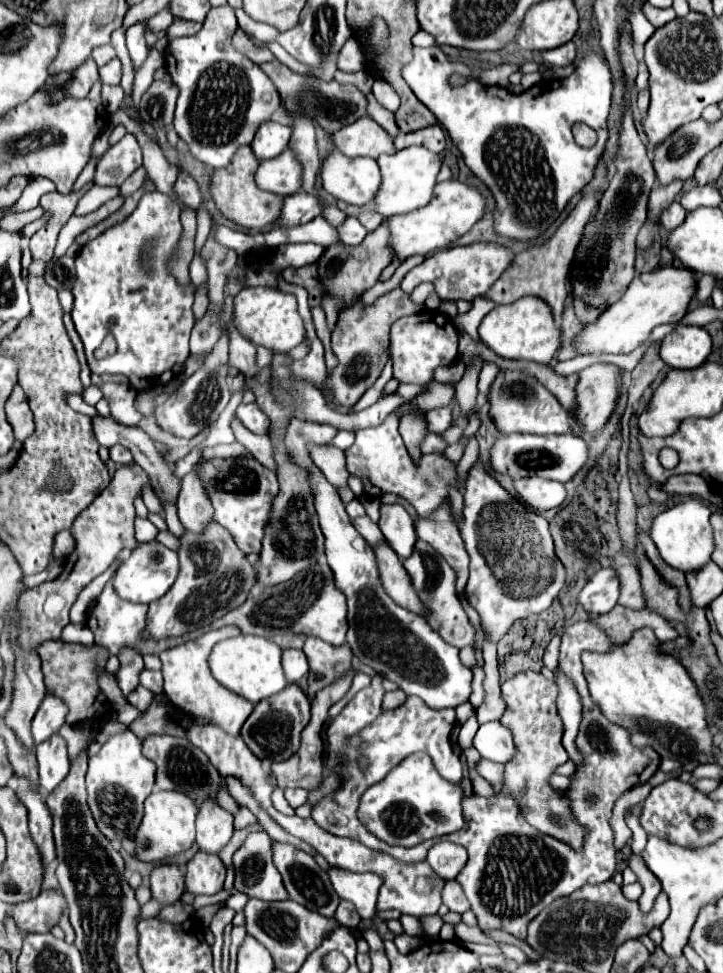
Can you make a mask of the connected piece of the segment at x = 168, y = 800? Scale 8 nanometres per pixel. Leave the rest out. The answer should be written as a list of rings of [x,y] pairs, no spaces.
[[[155,790],[145,800],[145,816],[135,836],[135,844],[137,844],[135,856],[145,862],[155,862],[155,860],[161,862],[169,856],[187,850],[195,842],[195,816],[197,816],[197,806],[189,796],[181,792]]]

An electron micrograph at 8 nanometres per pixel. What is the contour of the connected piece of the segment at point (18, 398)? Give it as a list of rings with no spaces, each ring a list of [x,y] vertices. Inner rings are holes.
[[[15,386],[7,404],[5,404],[5,412],[7,412],[7,420],[13,428],[13,434],[15,434],[15,440],[19,442],[25,442],[25,438],[29,436],[29,432],[33,432],[33,414],[29,410],[29,404],[27,404],[27,396],[25,392]]]

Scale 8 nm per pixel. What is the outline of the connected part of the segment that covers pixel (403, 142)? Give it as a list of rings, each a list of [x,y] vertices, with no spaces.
[[[433,124],[433,126],[425,128],[425,130],[399,134],[394,138],[393,142],[397,151],[402,150],[405,146],[411,146],[411,144],[419,144],[419,146],[425,146],[425,148],[429,148],[433,152],[441,152],[445,148],[445,134],[437,124]]]

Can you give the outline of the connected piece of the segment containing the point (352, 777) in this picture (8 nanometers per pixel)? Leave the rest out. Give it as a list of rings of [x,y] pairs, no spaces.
[[[409,696],[405,700],[405,704],[401,704],[399,708],[383,710],[375,722],[371,722],[359,734],[351,736],[345,742],[345,760],[335,768],[335,772],[341,776],[343,784],[329,798],[323,798],[313,806],[313,820],[331,834],[359,840],[365,846],[385,852],[397,858],[397,860],[403,860],[403,862],[421,862],[421,860],[425,860],[427,850],[431,848],[431,840],[421,842],[421,844],[417,844],[412,848],[389,846],[385,842],[377,840],[373,834],[369,834],[367,828],[357,820],[357,804],[359,804],[361,794],[371,784],[383,780],[387,776],[387,772],[391,768],[395,768],[413,750],[421,750],[421,752],[429,754],[435,768],[437,768],[437,772],[445,780],[461,782],[461,770],[463,770],[461,760],[459,760],[457,754],[453,754],[453,748],[451,748],[451,742],[449,742],[453,726],[455,726],[455,710],[453,708],[431,710],[417,696]]]

